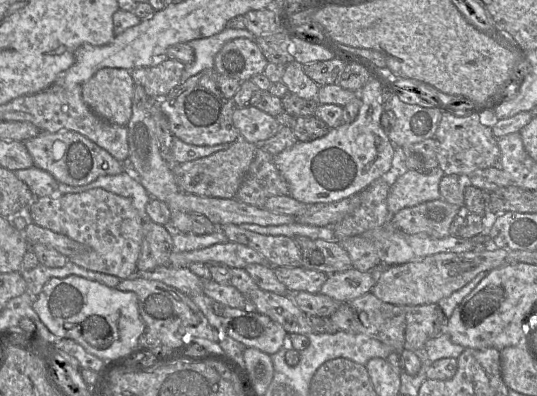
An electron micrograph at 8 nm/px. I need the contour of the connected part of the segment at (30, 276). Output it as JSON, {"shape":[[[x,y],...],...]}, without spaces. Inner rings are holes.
{"shape":[[[68,261],[62,268],[49,268],[39,264],[32,270],[21,270],[21,274],[27,284],[27,292],[37,299],[43,286],[51,278],[66,278],[71,275],[80,276],[88,280],[97,281],[111,288],[117,287],[121,279],[112,275],[84,269],[72,262]]]}

